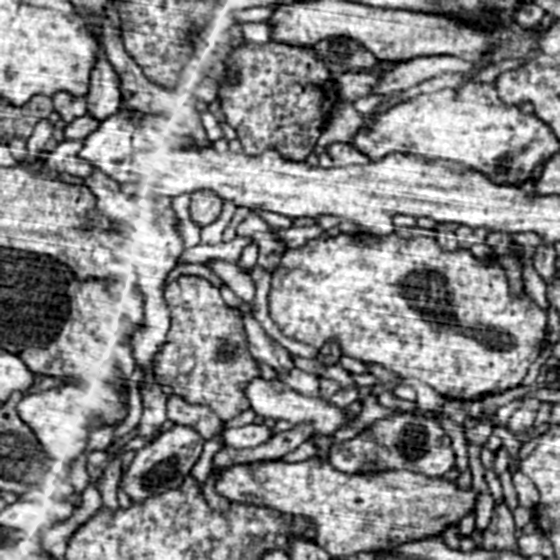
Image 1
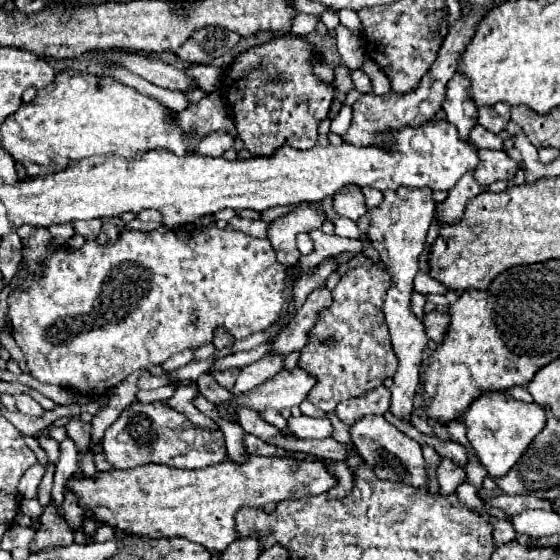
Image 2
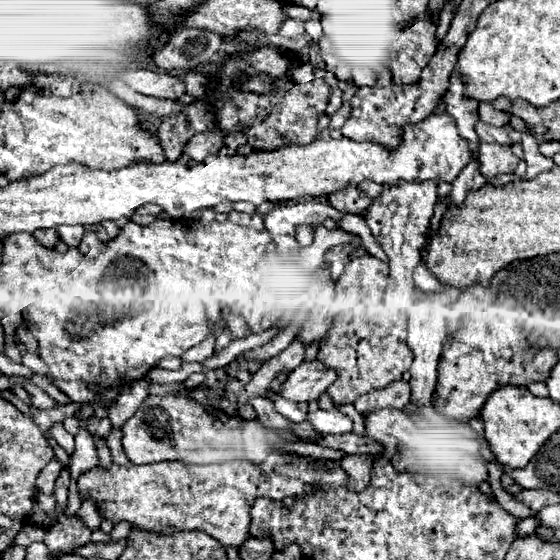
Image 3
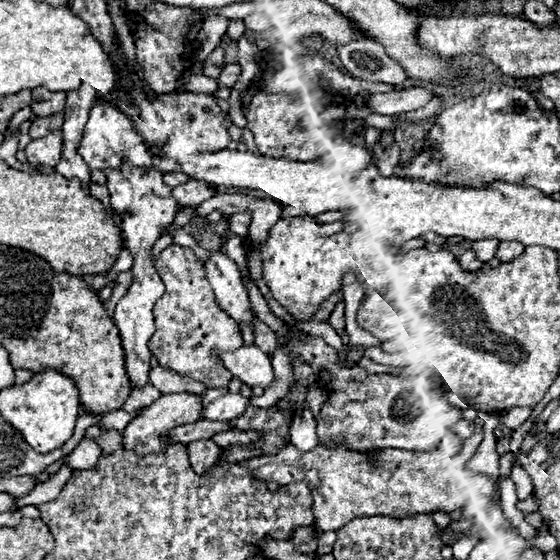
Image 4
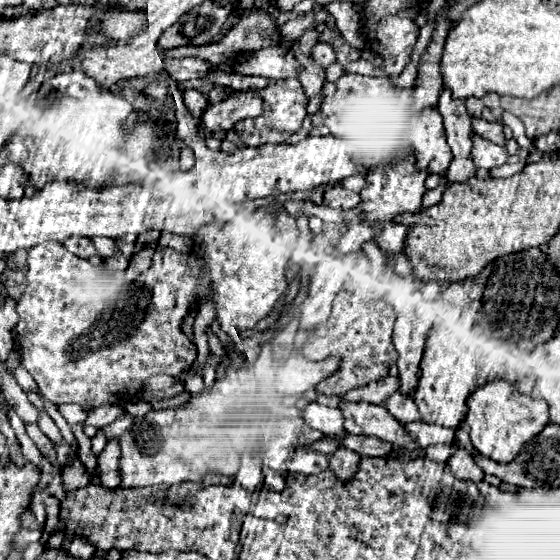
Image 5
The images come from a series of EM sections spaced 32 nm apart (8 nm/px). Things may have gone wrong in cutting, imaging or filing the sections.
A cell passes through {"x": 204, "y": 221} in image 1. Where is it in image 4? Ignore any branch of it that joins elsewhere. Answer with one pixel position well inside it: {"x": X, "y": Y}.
{"x": 193, "y": 193}

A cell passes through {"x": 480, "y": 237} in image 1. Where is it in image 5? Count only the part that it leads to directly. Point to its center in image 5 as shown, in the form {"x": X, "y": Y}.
{"x": 106, "y": 249}

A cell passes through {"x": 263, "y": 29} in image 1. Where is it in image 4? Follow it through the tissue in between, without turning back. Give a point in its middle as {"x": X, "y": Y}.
{"x": 255, "y": 23}

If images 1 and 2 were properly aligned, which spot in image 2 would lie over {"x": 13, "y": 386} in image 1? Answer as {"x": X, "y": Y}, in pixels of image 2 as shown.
{"x": 550, "y": 394}

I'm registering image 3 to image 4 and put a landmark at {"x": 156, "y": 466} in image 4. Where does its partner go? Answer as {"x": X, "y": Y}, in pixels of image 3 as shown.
{"x": 404, "y": 480}

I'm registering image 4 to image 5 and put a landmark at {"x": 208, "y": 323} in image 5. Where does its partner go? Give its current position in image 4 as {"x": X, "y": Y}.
{"x": 346, "y": 287}

